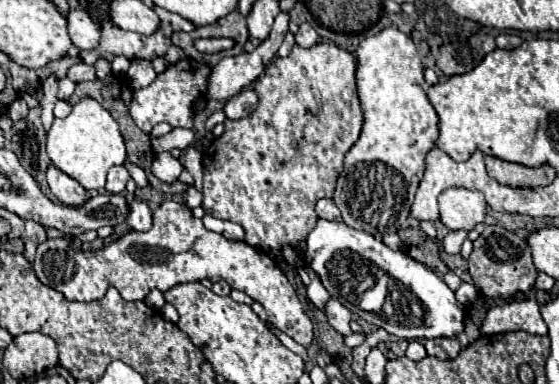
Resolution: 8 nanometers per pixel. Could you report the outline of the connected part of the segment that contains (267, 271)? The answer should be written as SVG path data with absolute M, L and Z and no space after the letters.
M165 201L153 213L153 227L149 231L129 231L99 251L71 249L65 237L47 239L37 247L33 271L43 285L53 287L71 301L101 299L109 287L115 287L125 301L137 301L145 299L155 287L167 291L189 281L227 281L231 289L239 289L261 303L269 321L293 341L303 347L309 347L313 341L311 319L305 315L297 293L283 275L279 263L275 259L271 261L265 251L241 241L229 241L223 235L205 229L201 219L195 219L187 205L175 201Z

